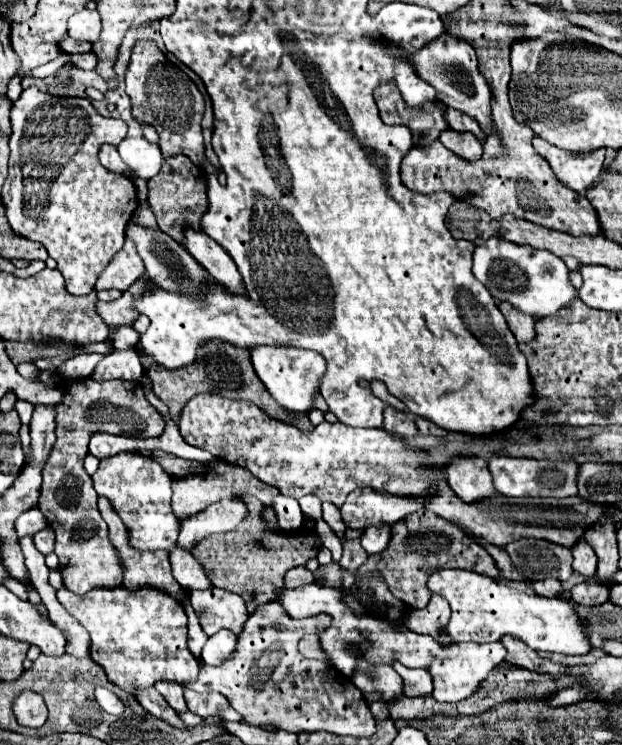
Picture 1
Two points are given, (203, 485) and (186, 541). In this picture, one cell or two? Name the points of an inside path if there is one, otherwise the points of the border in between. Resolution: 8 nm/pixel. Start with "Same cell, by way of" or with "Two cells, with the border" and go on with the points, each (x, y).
Two cells, with the border (181, 523), (191, 515), (196, 515), (198, 512), (208, 509), (209, 505), (221, 501), (221, 499), (242, 499)

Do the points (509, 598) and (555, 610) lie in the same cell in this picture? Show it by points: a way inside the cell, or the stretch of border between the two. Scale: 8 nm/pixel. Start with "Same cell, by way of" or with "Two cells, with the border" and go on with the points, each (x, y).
Same cell, by way of (523, 607)

